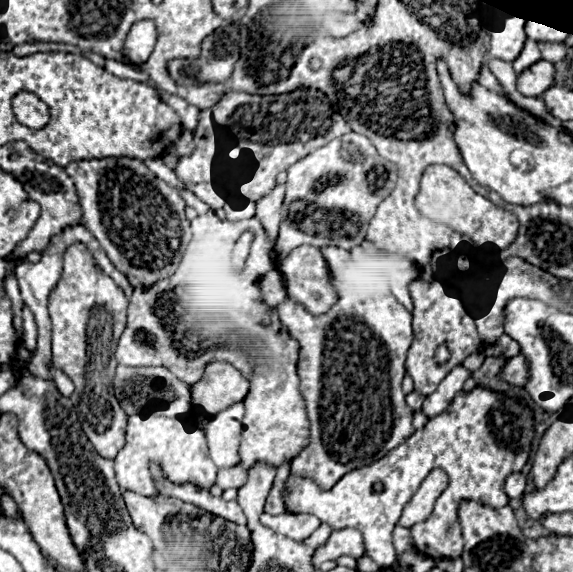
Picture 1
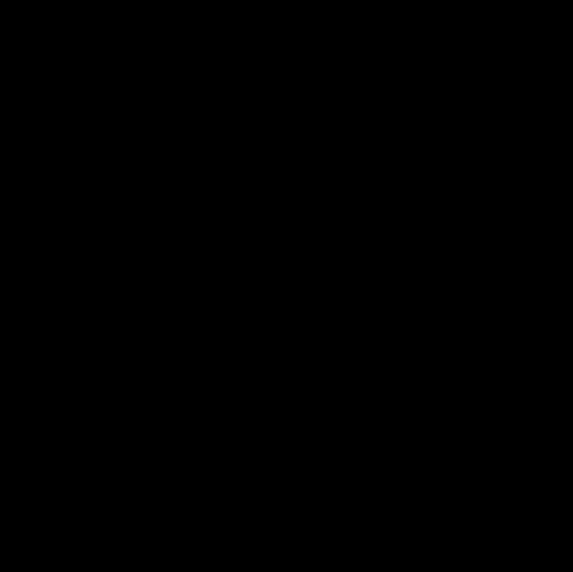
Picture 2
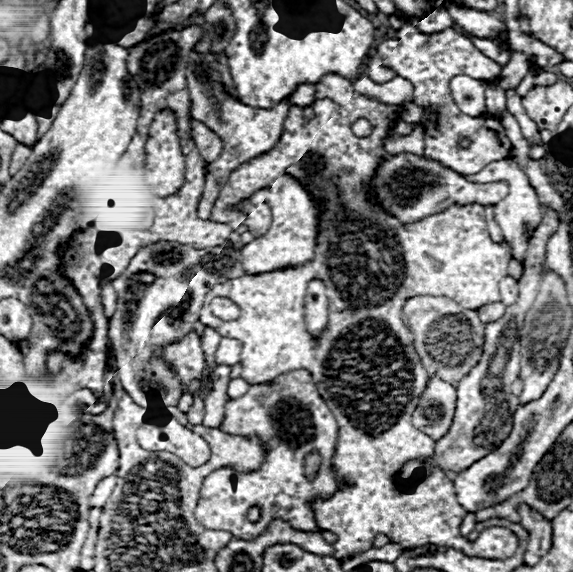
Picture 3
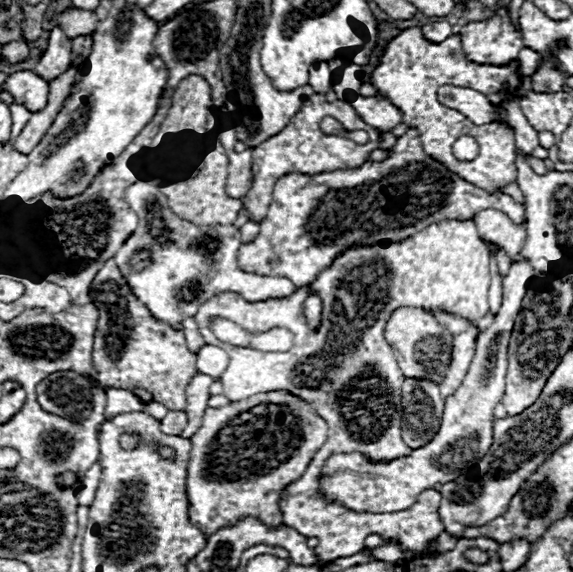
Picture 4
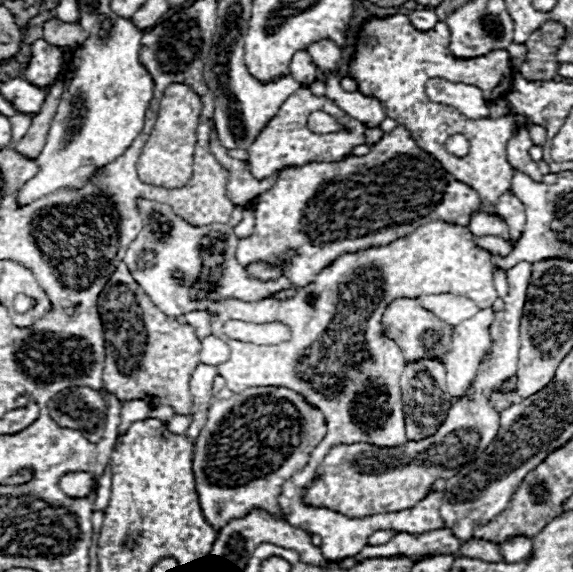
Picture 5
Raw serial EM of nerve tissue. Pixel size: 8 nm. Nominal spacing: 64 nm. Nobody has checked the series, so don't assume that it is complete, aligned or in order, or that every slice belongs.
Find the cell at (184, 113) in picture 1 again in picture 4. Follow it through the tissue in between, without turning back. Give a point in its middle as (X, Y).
(120, 401)

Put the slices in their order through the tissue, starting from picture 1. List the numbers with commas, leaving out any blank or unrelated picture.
1, 5, 4, 3

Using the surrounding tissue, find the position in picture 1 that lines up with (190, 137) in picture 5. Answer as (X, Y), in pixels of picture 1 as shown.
(458, 224)

